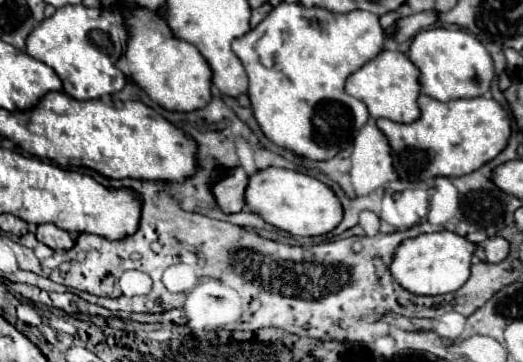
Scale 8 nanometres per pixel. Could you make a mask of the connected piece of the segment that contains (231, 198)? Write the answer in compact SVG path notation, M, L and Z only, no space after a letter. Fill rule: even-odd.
M237 167L231 171L221 183L213 187L213 195L219 203L219 207L225 213L239 213L245 207L245 187L249 185L249 175Z

